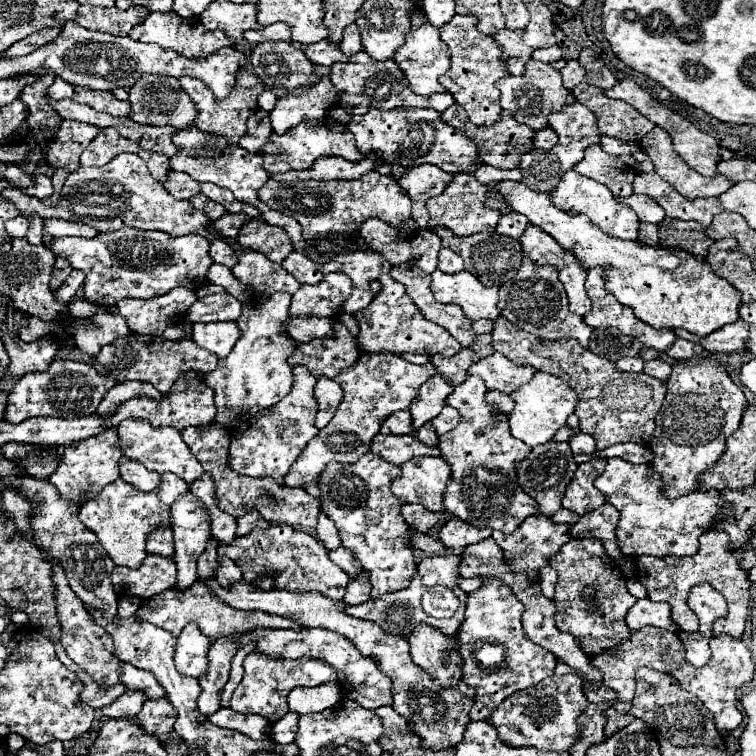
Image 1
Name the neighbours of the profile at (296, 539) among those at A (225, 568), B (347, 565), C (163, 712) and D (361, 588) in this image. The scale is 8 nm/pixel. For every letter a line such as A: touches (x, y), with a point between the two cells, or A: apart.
A: touches (234, 564)
B: touches (338, 566)
C: apart
D: touches (345, 589)

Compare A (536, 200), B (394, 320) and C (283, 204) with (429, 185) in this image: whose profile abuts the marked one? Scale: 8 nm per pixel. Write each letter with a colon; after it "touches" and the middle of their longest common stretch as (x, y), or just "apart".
A: apart
B: apart
C: touches (407, 195)

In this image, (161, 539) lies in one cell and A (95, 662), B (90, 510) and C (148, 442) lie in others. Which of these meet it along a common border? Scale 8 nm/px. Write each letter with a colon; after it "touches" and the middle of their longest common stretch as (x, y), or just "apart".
A: apart
B: touches (149, 535)
C: apart

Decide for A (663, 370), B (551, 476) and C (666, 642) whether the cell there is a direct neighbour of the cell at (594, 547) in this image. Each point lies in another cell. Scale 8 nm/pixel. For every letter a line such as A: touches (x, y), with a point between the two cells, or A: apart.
A: apart
B: apart
C: touches (612, 647)

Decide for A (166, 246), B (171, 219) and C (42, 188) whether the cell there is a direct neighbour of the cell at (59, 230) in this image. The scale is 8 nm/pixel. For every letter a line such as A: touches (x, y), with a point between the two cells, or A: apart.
A: touches (77, 235)
B: touches (73, 220)
C: apart

